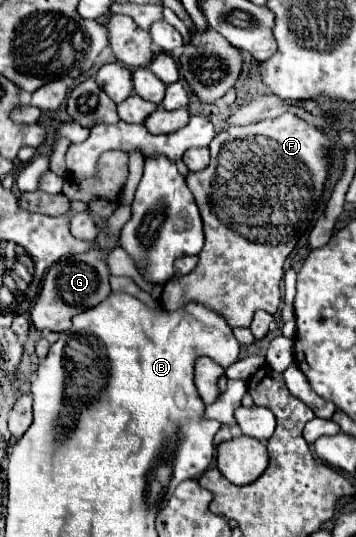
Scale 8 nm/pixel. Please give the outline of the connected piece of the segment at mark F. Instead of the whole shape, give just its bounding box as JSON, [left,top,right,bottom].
[161,111,335,327]

